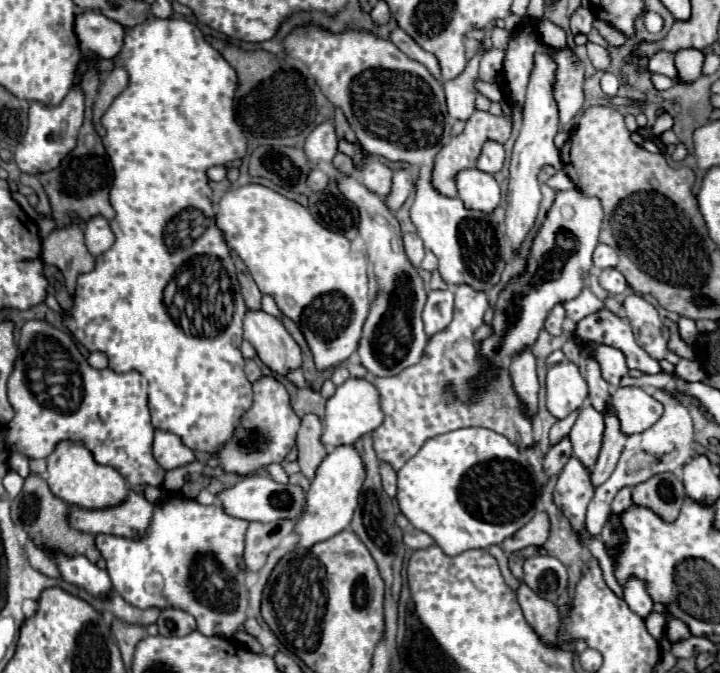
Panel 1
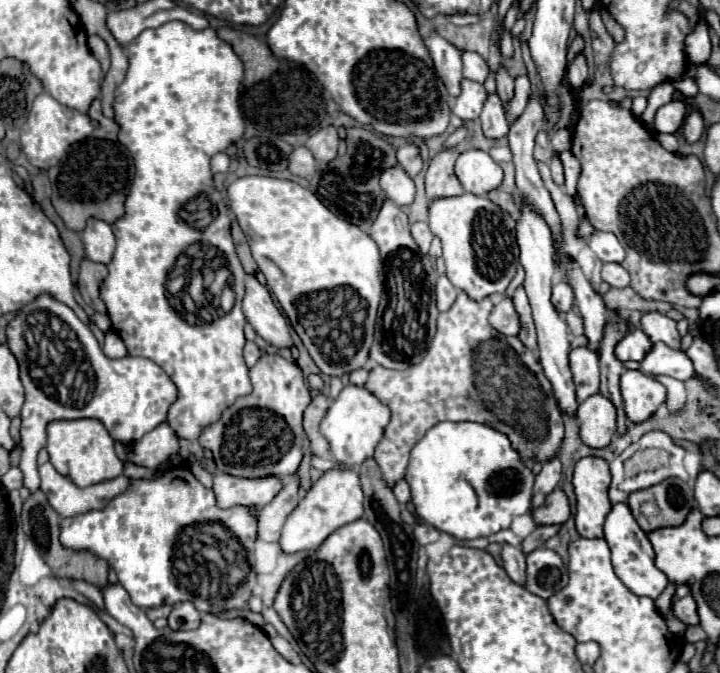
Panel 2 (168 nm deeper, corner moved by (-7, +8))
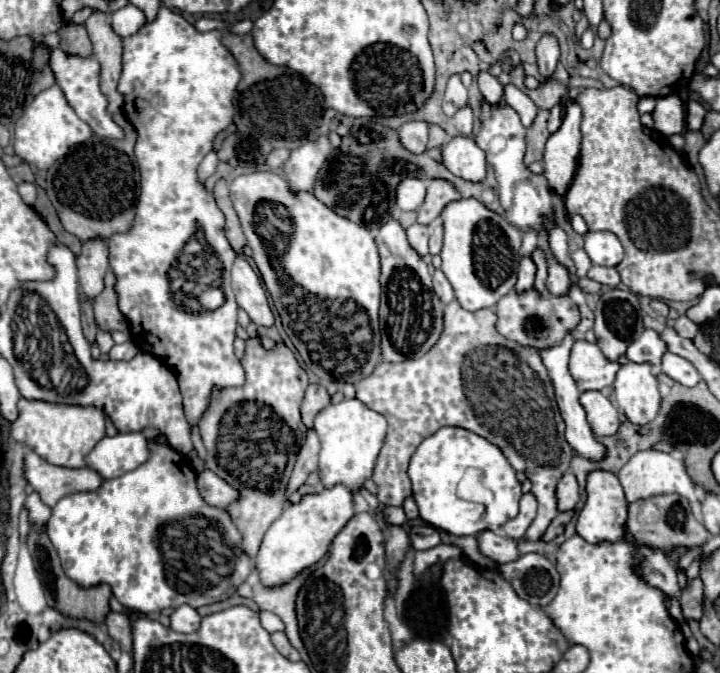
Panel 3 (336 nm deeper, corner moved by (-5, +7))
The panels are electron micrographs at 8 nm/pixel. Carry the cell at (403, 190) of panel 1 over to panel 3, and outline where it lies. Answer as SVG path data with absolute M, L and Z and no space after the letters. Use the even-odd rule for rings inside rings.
M405 123L399 129L399 141L407 151L421 155L427 145L427 131L429 131L427 123Z

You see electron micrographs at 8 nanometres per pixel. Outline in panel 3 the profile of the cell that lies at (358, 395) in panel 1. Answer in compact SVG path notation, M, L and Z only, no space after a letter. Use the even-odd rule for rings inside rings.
M343 399L337 405L327 405L315 417L313 429L317 431L321 441L319 469L323 485L333 487L337 483L343 483L351 487L351 491L357 491L357 487L361 487L363 481L371 477L375 459L387 433L387 419L381 413L369 409L359 399Z

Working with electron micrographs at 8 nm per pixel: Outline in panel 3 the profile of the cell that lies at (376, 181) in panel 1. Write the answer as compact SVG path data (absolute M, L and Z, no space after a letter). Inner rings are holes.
M403 179L397 185L397 207L403 211L415 211L421 207L423 199L425 199L425 181L423 179Z

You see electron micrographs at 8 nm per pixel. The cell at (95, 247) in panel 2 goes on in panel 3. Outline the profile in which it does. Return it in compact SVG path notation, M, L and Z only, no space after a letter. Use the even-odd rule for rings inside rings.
M87 239L77 259L81 291L93 299L103 289L103 277L109 267L109 249L105 239Z

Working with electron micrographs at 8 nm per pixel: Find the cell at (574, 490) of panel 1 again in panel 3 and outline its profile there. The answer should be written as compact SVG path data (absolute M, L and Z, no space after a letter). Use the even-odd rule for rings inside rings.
M591 471L587 473L587 501L577 517L577 533L587 543L599 543L599 541L619 541L623 537L625 529L625 517L627 517L627 501L623 495L623 487L619 479L611 471Z

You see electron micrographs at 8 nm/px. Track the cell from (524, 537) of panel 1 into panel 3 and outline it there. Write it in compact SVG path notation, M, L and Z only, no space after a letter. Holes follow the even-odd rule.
M567 471L561 477L561 481L557 483L555 497L557 497L557 509L559 511L571 511L575 507L575 503L579 501L579 485L577 485L573 473Z

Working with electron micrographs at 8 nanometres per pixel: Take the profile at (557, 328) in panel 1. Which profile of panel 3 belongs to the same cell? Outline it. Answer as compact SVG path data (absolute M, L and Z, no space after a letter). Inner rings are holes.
M549 263L549 277L547 277L549 293L553 293L557 297L563 297L563 295L569 293L569 287L571 287L571 281L569 281L567 269L563 265Z

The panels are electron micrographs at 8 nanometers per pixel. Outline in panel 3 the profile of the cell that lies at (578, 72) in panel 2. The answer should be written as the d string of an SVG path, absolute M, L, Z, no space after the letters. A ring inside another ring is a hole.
M575 99L565 101L565 115L563 123L557 133L553 133L545 147L545 179L555 195L565 195L569 183L577 169L579 157L579 143L581 143L581 107Z

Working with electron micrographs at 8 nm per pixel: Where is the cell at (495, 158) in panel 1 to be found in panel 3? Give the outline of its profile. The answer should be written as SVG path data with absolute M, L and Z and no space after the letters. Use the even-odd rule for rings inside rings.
M487 71L481 73L477 77L477 81L479 81L479 89L481 89L481 95L483 95L485 103L491 105L491 107L499 105L501 99L503 99L503 87L501 87L501 83L495 77L491 77Z

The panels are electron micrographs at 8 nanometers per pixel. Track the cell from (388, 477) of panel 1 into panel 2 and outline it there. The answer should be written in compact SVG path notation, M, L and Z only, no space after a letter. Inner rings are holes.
M399 480L399 482L395 484L395 488L393 488L393 494L395 494L395 498L399 500L399 504L407 504L407 502L411 500L409 486L407 486L407 482L405 482L405 480Z

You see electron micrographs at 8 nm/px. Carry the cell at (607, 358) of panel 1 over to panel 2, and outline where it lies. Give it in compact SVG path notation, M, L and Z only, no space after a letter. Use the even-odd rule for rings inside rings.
M635 330L631 334L627 334L615 348L615 354L621 362L627 360L635 360L641 362L645 358L645 354L651 350L653 342L649 340L649 336L643 330Z

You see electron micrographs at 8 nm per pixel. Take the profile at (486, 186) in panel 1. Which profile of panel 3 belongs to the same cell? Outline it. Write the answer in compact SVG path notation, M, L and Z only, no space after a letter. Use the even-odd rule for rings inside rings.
M455 137L443 145L445 167L471 183L481 183L487 175L487 159L483 149L471 137Z

